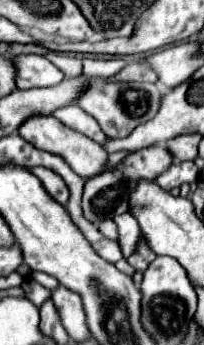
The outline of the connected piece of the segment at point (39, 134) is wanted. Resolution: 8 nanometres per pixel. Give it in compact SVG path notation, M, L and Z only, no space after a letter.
M47 115L47 117L33 117L29 121L25 121L21 127L19 127L19 135L23 139L27 139L31 145L35 145L37 149L41 151L49 151L49 153L55 153L59 157L63 157L69 167L83 179L91 179L91 177L97 177L105 171L113 171L115 165L109 165L107 163L107 157L109 153L103 149L101 143L95 143L95 141L89 141L85 135L65 127L61 121L53 119L53 115Z

